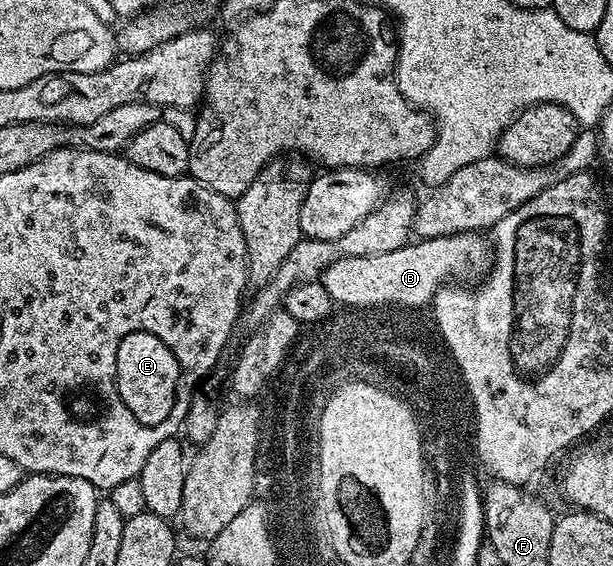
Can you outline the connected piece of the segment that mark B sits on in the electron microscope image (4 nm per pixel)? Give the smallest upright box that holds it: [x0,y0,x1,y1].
[319,232,495,311]

